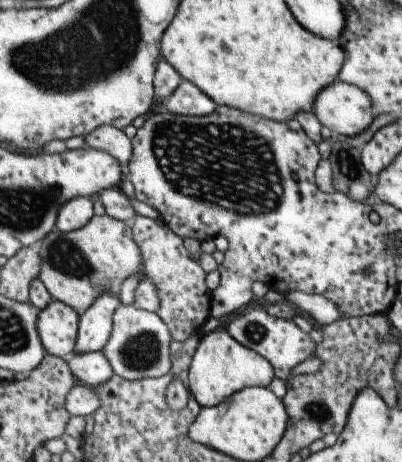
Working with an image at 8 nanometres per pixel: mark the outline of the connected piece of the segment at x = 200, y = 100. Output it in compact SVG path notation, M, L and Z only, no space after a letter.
M183 80L166 100L166 110L171 114L210 114L214 112L214 102L206 98L194 84Z

